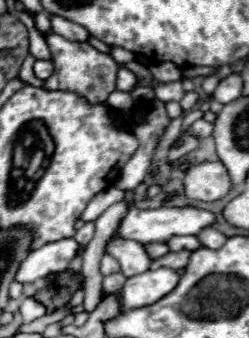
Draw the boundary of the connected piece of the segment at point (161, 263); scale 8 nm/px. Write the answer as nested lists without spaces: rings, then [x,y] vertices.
[[[178,251],[178,253],[166,253],[164,257],[160,257],[160,259],[154,259],[154,261],[152,261],[152,265],[150,265],[150,269],[170,267],[170,269],[178,271],[178,269],[186,267],[186,263],[188,263],[188,257],[190,257],[190,253],[188,253],[188,251]]]

